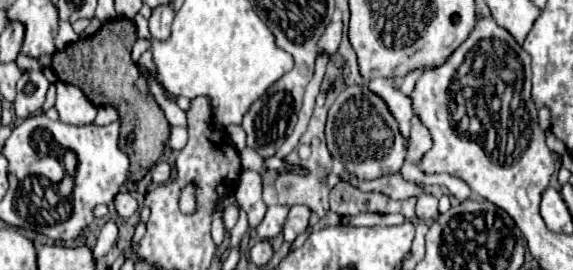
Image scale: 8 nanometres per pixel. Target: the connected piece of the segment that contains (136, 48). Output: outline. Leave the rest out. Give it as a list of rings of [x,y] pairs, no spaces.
[[[138,38],[135,44],[132,47],[131,56],[132,62],[134,64],[138,64],[138,60],[140,60],[140,56],[142,56],[142,52],[146,52],[146,50],[150,50],[152,47],[151,42],[148,42],[147,39]]]

